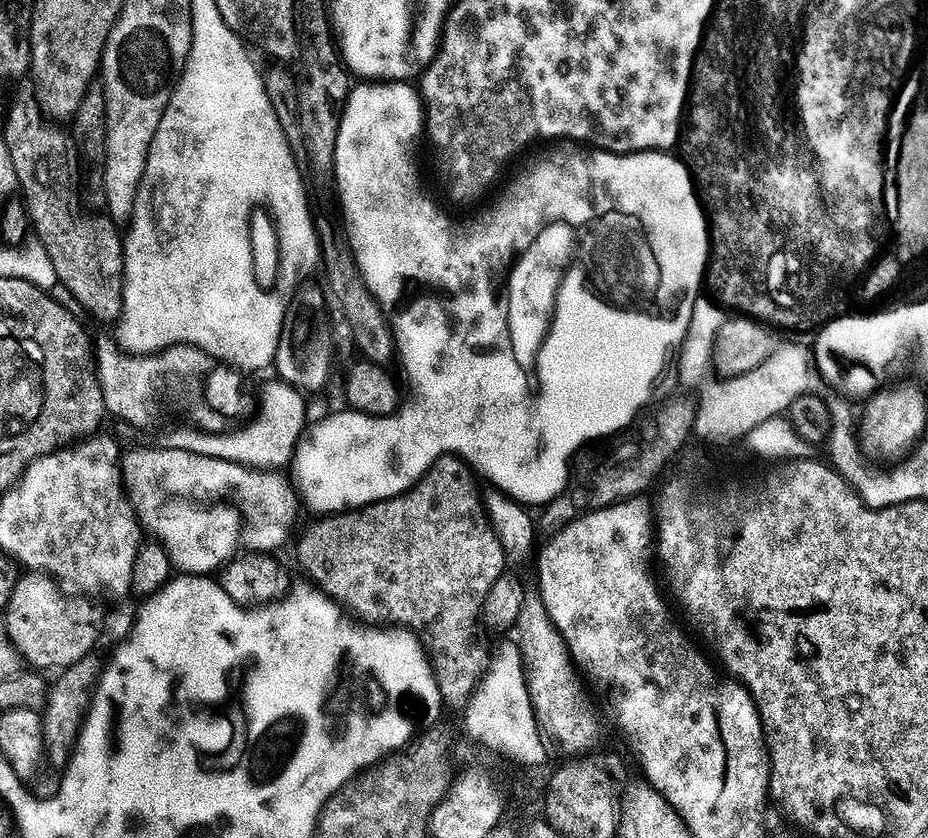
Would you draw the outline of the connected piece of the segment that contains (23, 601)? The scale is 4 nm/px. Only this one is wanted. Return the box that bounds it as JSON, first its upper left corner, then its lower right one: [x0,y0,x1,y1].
[4,573,100,672]

